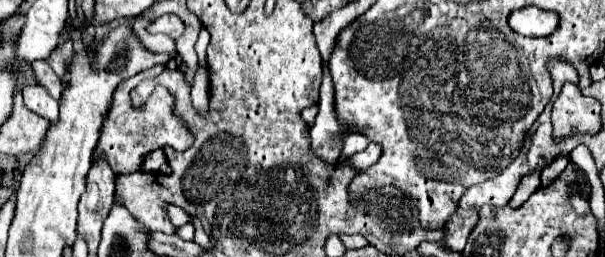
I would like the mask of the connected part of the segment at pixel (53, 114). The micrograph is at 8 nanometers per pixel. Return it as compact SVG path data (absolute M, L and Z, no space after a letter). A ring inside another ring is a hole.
M41 85L23 87L23 99L25 99L25 105L37 115L49 119L51 123L59 121L59 103Z

